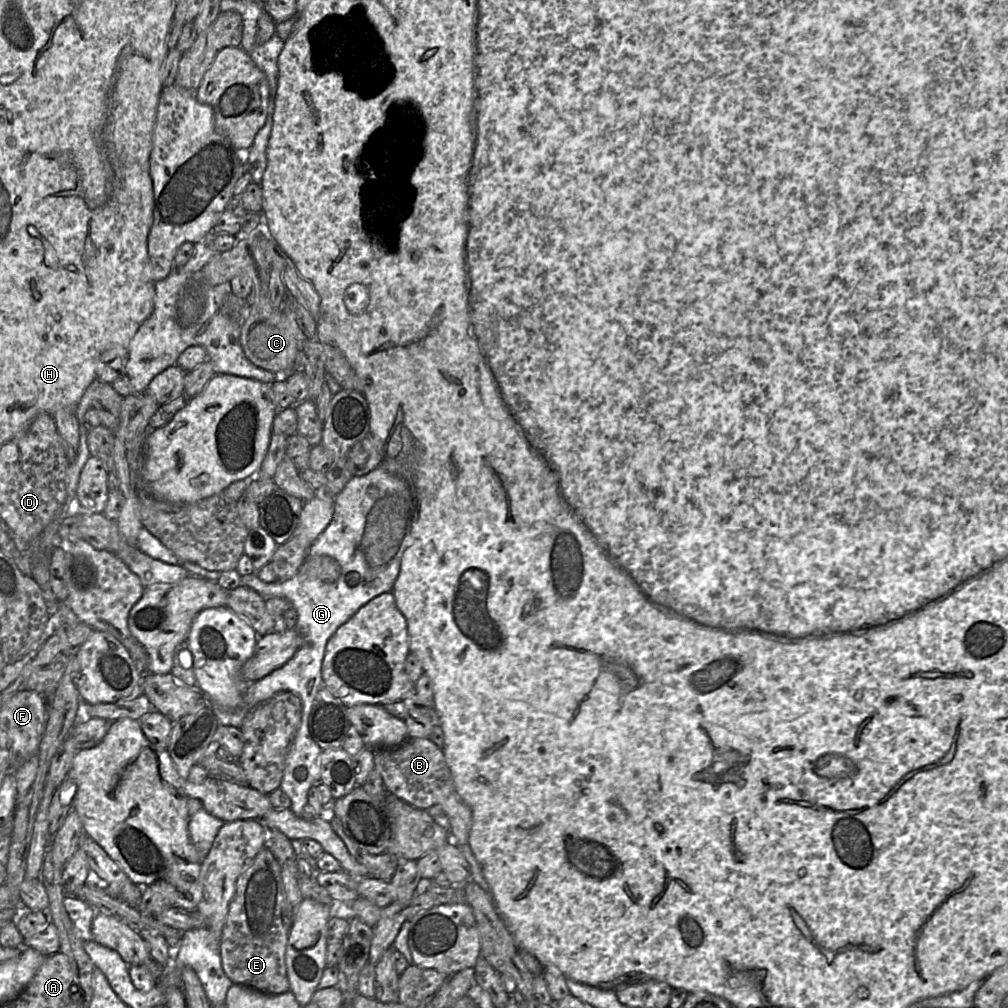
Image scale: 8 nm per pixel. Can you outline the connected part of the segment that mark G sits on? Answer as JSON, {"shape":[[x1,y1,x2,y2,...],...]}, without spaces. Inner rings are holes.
{"shape":[[378,466,365,475,353,476,345,484,344,488,334,498,334,513,330,523,308,549,308,557,327,555,334,558,339,563,341,574,336,581,326,583,315,578,310,578,306,574,300,572,295,574,289,580,281,583,265,583,258,578,256,573,246,576,241,575,241,586,255,590,263,599,268,600,272,597,283,597,292,603,293,609,297,612,297,622,293,629,295,629,302,638,302,645,296,651,294,656,283,666,274,670,266,677,250,683,244,692,243,703,238,708,229,709,219,706,211,701,208,701,208,703,221,725,240,728,245,716,250,711,257,708,259,704,267,702,276,693,288,691,300,697,302,702,301,722,286,755,283,778,280,784,281,790,285,792,291,800,290,810,298,817,302,817,303,808,307,804,309,789,314,784,321,783,320,756,323,750,310,736,308,730,308,717,316,693,323,685,322,662,327,641,334,632,362,606,379,595,392,591,396,578,400,572,403,552,411,545,411,529,414,520,415,506,413,505,408,486,403,480],[300,766,306,767,308,771,307,778,303,781,298,781,294,776,295,770]]}

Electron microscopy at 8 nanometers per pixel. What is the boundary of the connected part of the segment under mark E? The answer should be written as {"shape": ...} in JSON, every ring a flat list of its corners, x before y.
{"shape":[[265,845,236,881,220,941,222,968,233,984,264,994,289,990,285,950,292,919,287,915,281,866]]}

